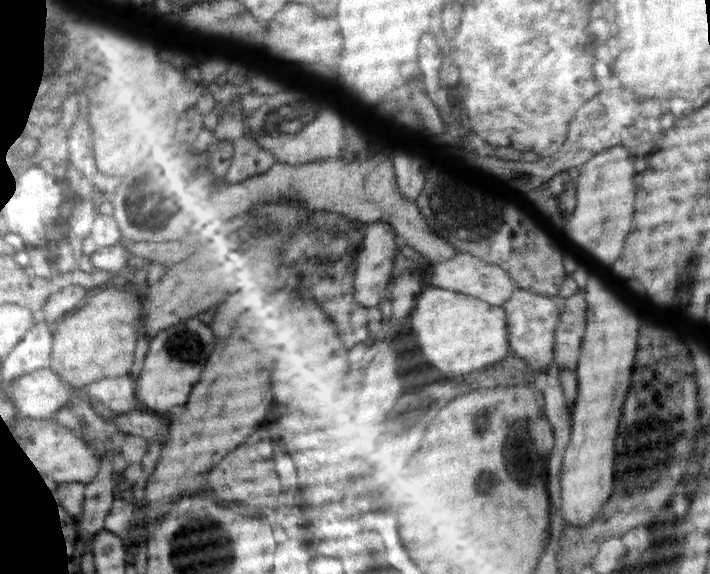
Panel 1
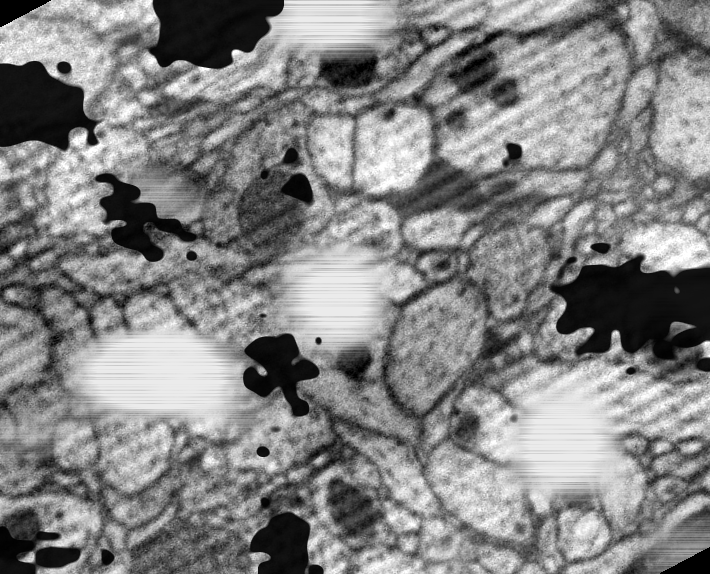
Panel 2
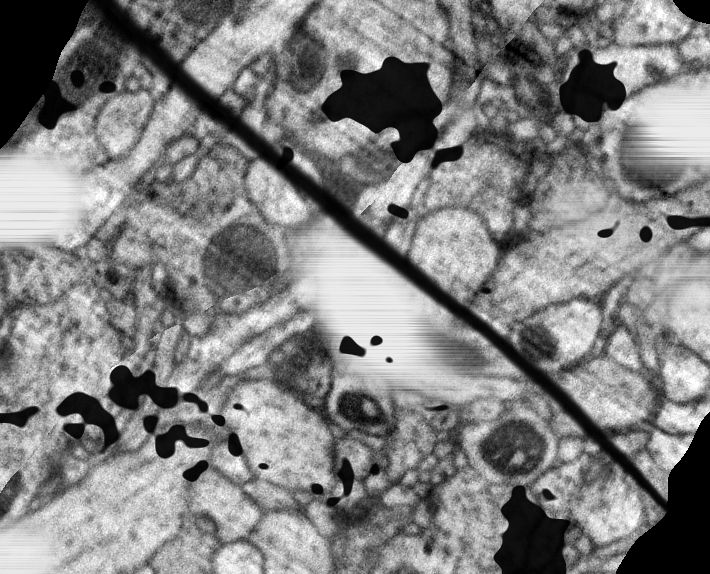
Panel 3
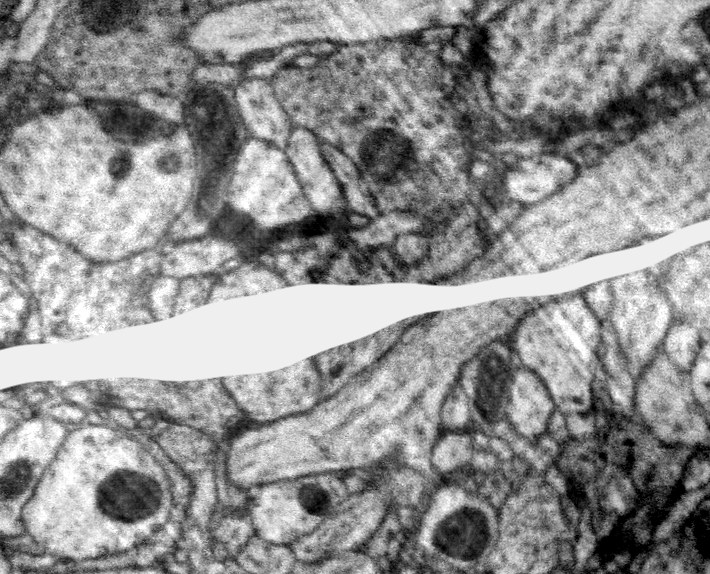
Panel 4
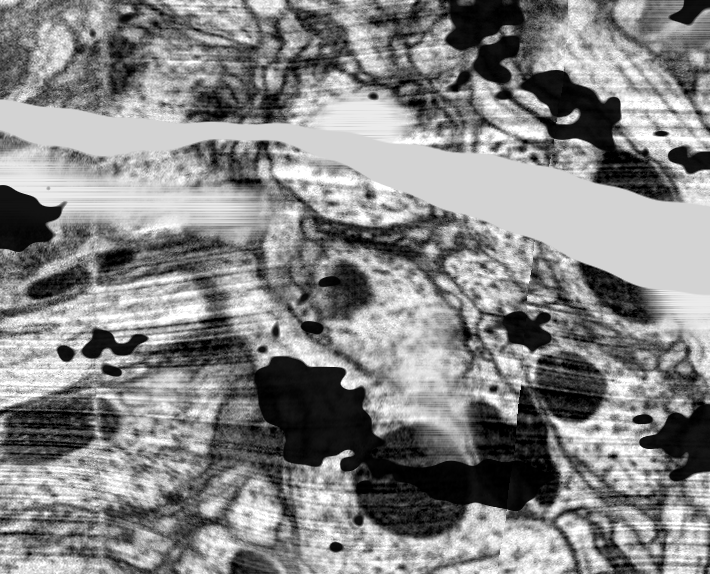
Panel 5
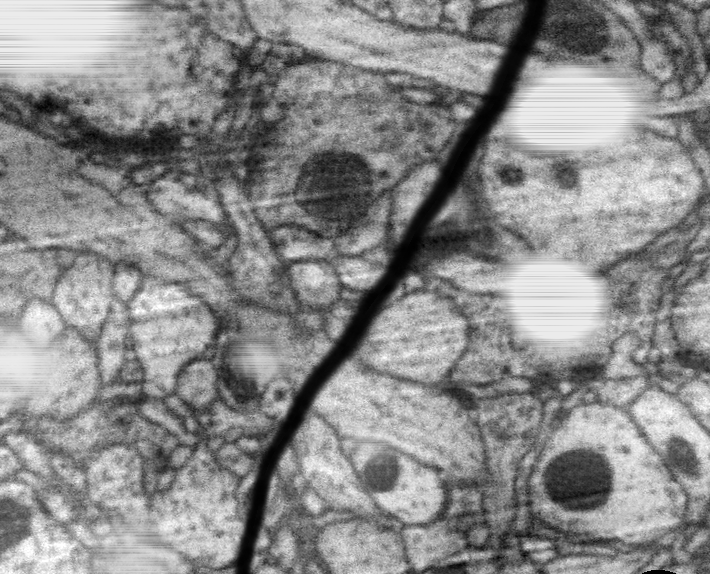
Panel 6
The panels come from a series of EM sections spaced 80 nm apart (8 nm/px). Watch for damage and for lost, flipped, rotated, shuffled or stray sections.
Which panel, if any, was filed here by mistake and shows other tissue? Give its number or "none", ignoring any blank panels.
5

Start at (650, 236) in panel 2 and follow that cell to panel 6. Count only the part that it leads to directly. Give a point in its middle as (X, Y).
(691, 453)

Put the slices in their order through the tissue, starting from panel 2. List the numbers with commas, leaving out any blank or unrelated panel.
2, 3, 1, 6, 4

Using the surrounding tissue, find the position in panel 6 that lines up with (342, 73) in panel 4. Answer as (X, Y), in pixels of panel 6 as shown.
(382, 103)

